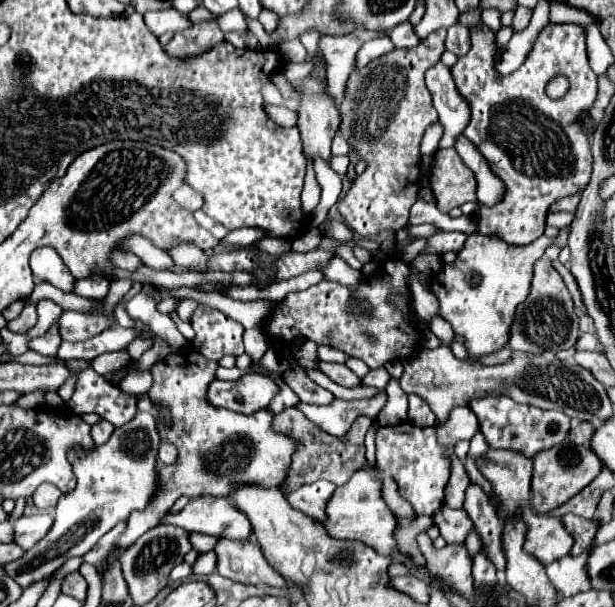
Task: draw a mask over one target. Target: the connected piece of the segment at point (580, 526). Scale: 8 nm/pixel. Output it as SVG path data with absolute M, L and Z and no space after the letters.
M575 514L565 516L563 526L575 540L571 554L583 554L591 546L593 538L597 534L597 522L595 520L585 520L585 518L579 518Z

